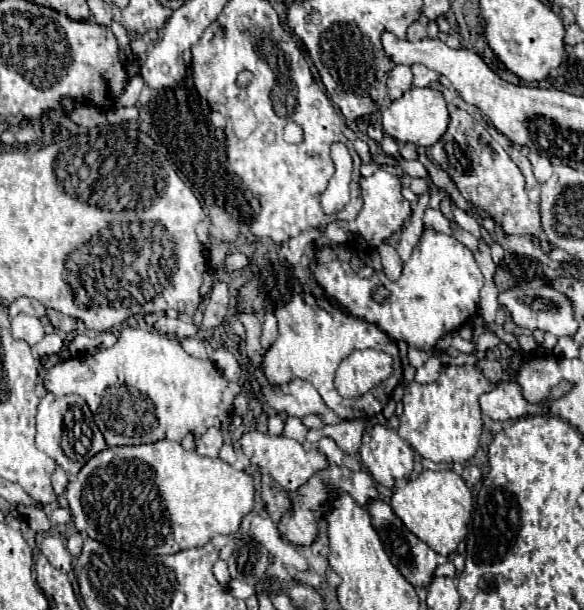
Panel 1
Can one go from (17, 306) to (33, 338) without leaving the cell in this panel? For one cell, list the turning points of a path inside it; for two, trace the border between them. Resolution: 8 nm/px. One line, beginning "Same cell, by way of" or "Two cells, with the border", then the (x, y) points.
Two cells, with the border (10, 318), (22, 313), (30, 316), (35, 316), (36, 318), (42, 320)

